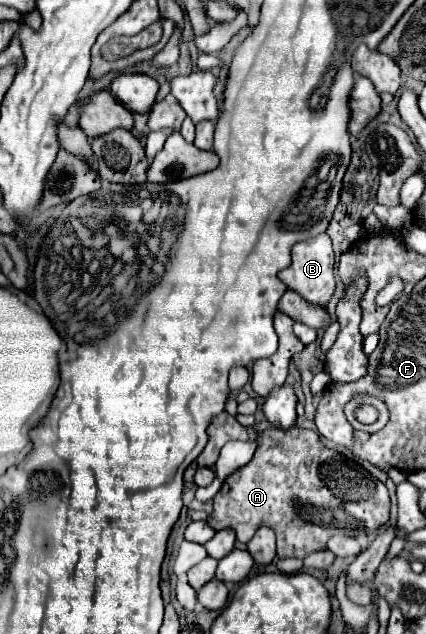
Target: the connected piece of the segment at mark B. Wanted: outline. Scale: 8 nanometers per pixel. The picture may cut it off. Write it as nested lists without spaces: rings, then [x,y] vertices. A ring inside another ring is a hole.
[[[318,234],[314,238],[302,240],[298,244],[292,246],[292,264],[288,268],[284,268],[282,272],[278,272],[280,280],[294,292],[298,292],[302,298],[306,298],[312,304],[320,304],[324,306],[330,296],[334,294],[336,288],[336,280],[334,280],[334,250],[330,236]]]

